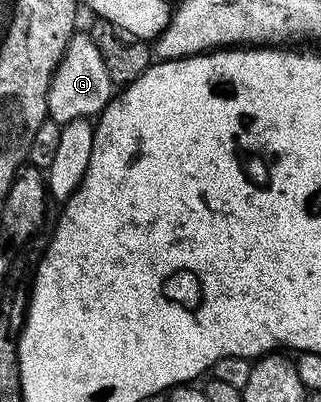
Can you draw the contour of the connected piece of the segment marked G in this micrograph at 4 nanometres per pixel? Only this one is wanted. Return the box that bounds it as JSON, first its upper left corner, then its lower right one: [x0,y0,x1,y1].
[47,33,115,124]

